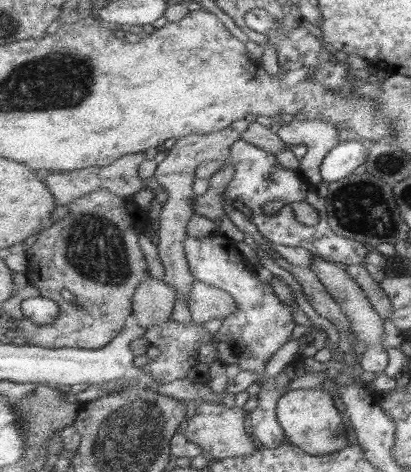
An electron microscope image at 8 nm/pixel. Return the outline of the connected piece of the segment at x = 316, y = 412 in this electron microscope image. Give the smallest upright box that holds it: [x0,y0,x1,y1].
[277,387,348,456]

